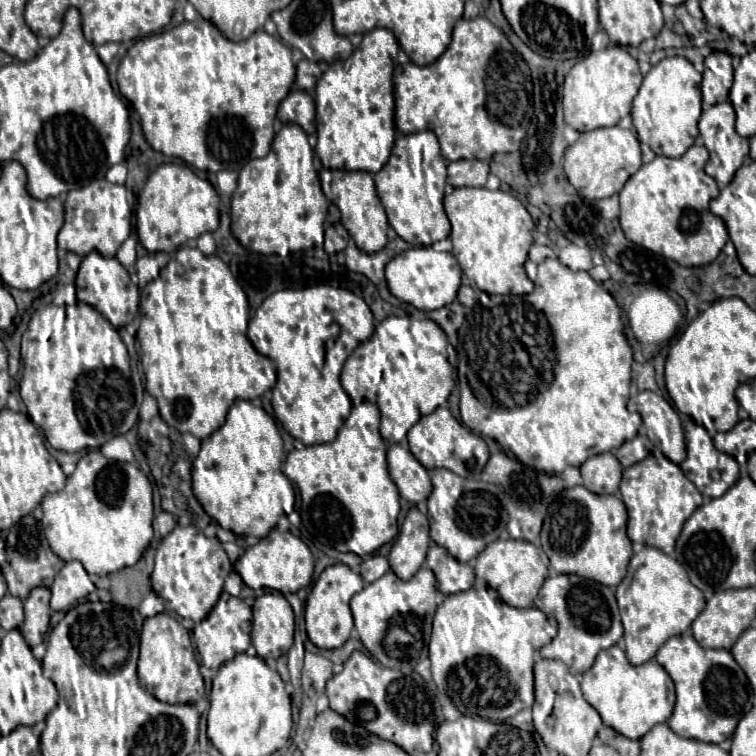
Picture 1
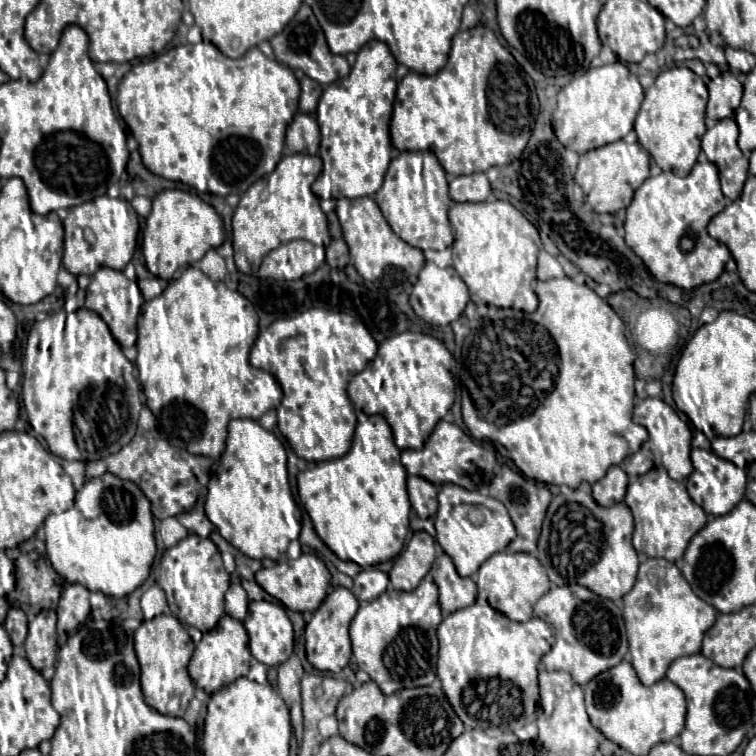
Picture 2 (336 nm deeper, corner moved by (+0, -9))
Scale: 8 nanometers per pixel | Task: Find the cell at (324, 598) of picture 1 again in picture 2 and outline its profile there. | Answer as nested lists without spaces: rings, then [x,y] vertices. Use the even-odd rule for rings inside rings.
[[[338,586],[324,598],[320,608],[312,614],[312,620],[306,624],[305,629],[305,650],[308,662],[314,668],[322,672],[340,672],[350,662],[352,644],[348,636],[348,626],[356,610],[358,610],[358,598],[348,588]]]

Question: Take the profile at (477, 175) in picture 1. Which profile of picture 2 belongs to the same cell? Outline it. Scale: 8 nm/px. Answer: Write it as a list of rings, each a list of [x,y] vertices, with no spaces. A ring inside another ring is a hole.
[[[484,172],[470,176],[456,176],[450,180],[450,198],[456,202],[484,202],[492,188]]]

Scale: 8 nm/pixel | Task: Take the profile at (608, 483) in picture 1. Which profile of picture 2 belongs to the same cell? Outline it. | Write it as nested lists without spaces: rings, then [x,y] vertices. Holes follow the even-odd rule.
[[[612,466],[602,480],[592,484],[592,494],[600,506],[610,506],[624,500],[626,486],[628,486],[626,472],[620,466]]]

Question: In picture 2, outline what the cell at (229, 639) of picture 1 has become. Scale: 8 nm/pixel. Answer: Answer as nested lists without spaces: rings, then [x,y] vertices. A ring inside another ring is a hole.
[[[222,616],[220,622],[216,624],[216,628],[202,636],[200,644],[196,646],[196,650],[192,654],[188,672],[198,688],[212,694],[218,688],[234,682],[236,678],[246,676],[248,668],[250,668],[250,660],[252,660],[252,654],[248,648],[248,632],[246,632],[244,624],[232,616]]]

